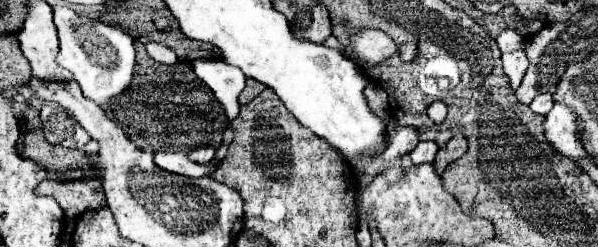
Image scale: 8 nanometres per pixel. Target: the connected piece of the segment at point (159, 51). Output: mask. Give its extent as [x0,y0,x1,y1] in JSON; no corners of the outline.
[147,41,179,65]

